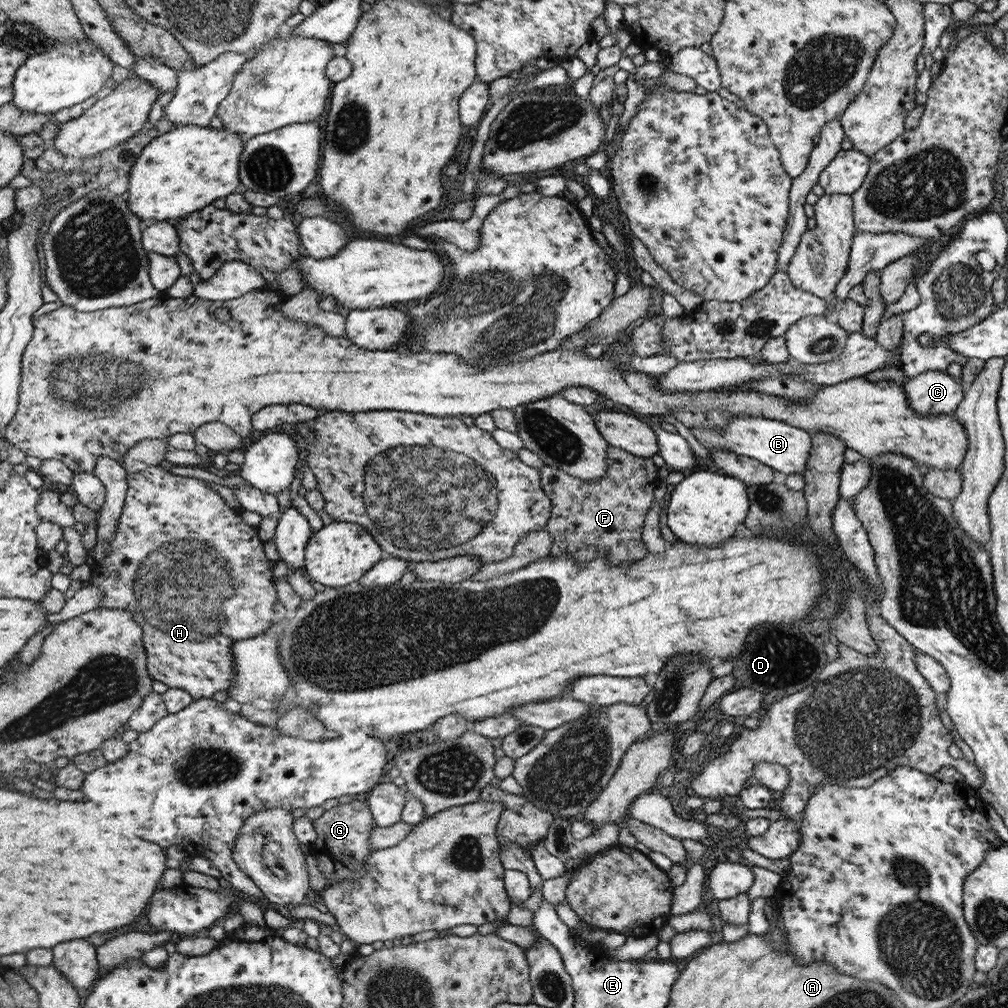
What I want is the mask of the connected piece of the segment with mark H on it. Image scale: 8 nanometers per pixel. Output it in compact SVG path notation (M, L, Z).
M160 465L146 467L138 473L127 474L127 493L125 505L115 536L109 544L109 553L101 562L93 566L89 585L104 590L104 599L98 602L98 608L124 610L133 614L135 621L143 628L145 649L148 653L148 671L154 681L167 684L170 688L181 688L190 693L194 700L208 699L220 690L228 690L236 676L236 656L233 656L233 643L261 635L273 624L283 623L289 617L287 609L281 604L274 590L274 579L270 571L270 562L264 556L264 546L258 540L256 527L244 524L244 520L228 508L228 504L218 496L218 491L204 481L191 477L175 476Z

